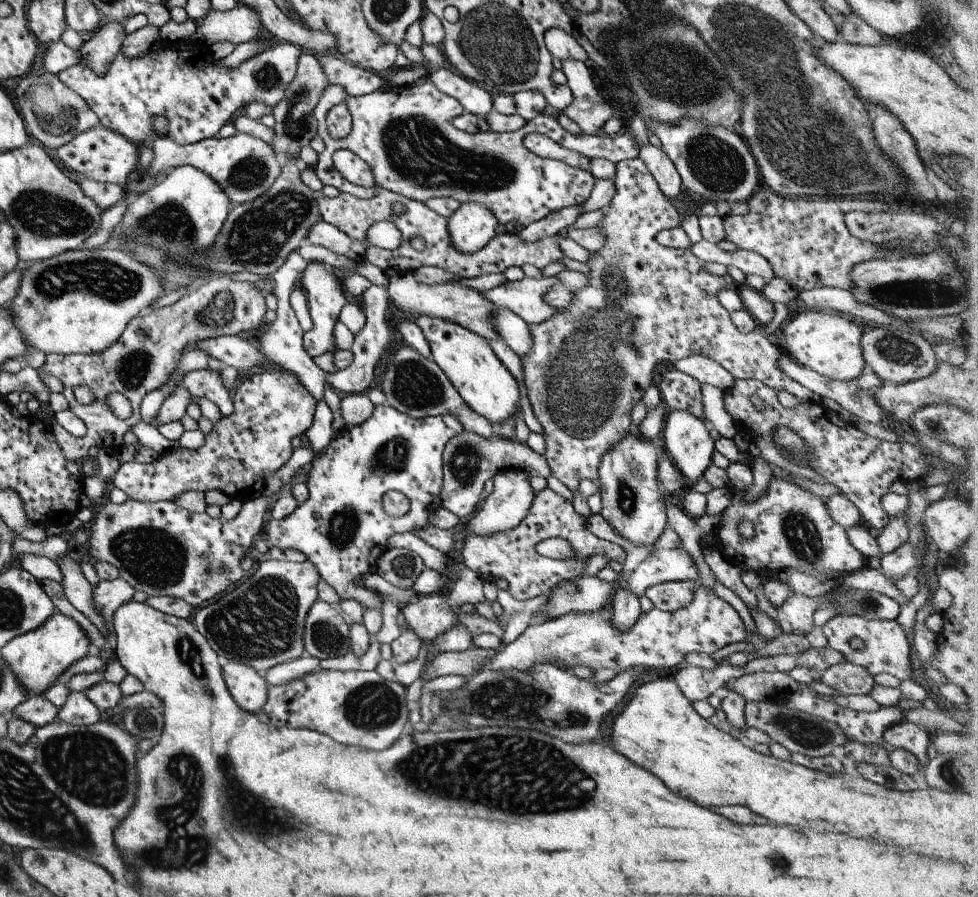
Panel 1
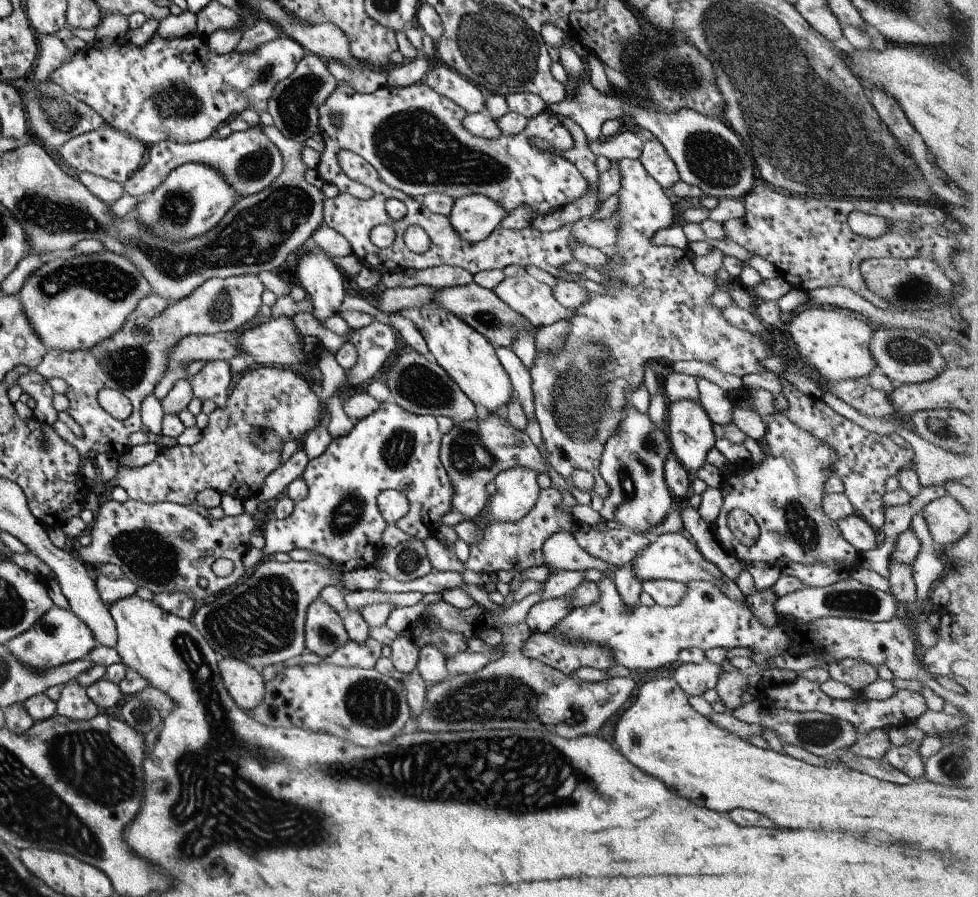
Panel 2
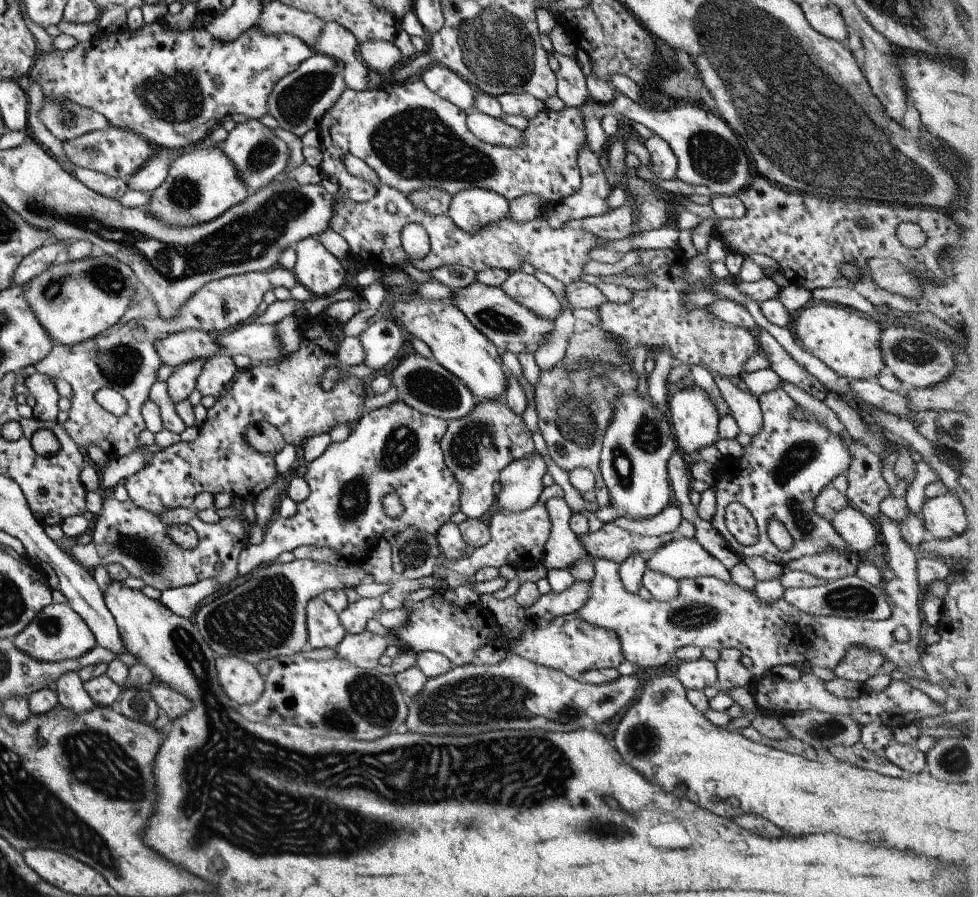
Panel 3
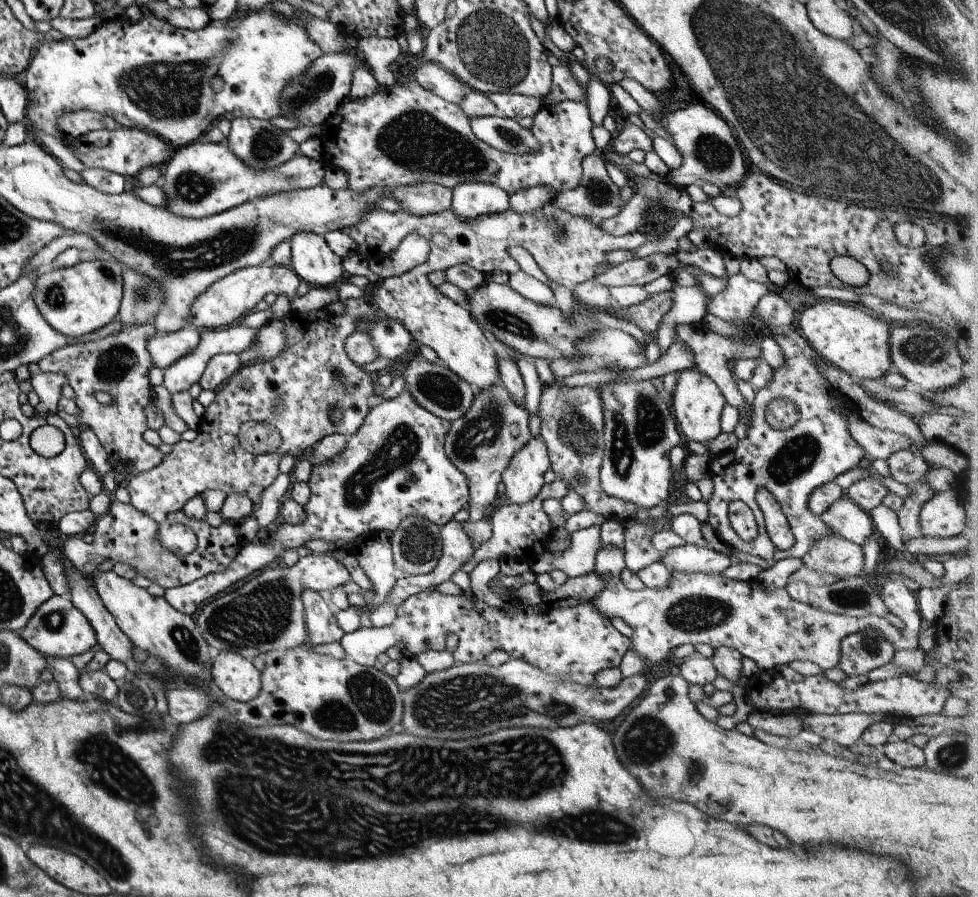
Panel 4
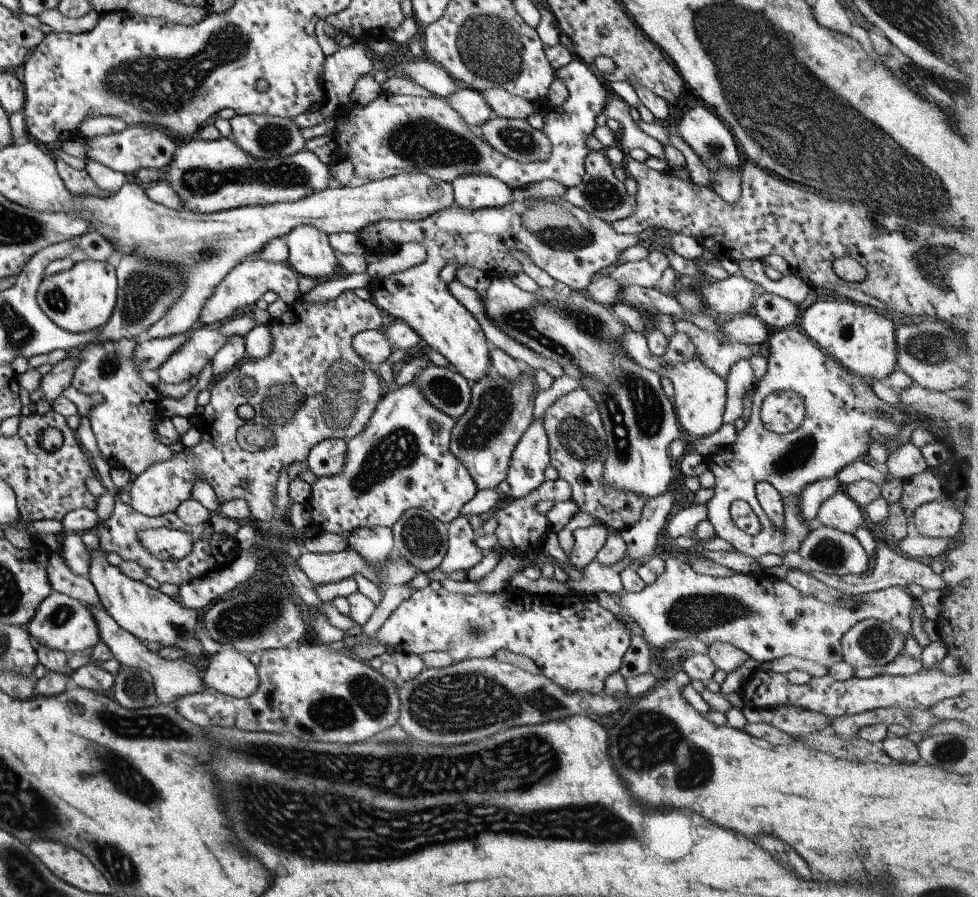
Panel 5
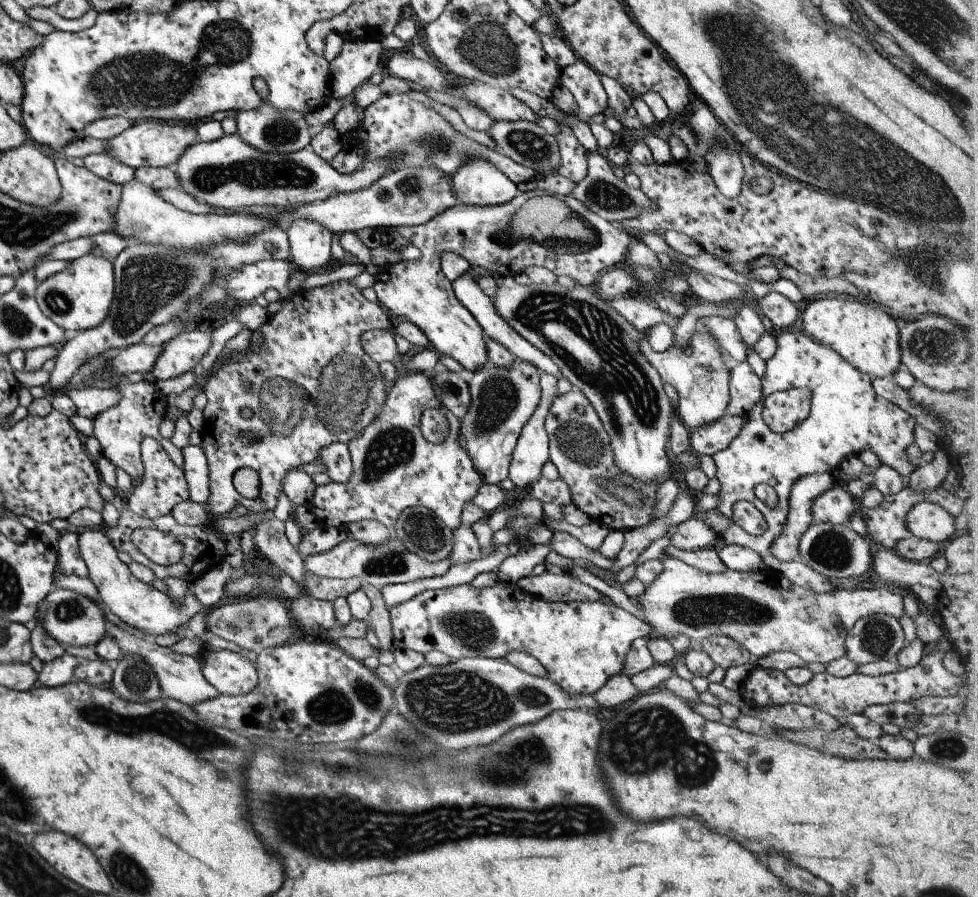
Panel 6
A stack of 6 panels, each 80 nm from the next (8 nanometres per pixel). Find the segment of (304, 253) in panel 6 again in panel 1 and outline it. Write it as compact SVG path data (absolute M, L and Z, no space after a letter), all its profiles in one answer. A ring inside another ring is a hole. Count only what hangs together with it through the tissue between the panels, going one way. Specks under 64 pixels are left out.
M308 262L305 270L301 272L299 286L306 296L309 317L311 317L312 322L309 332L302 334L302 348L311 358L326 352L333 354L336 349L333 326L338 321L341 308L346 304L341 288L340 276L334 268L323 266L321 262Z

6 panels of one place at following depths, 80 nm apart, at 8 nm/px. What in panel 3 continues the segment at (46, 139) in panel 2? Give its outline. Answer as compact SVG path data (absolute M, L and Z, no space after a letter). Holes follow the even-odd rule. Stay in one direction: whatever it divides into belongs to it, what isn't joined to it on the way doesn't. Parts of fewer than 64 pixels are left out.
M59 98L50 102L47 114L40 116L39 120L53 138L62 142L108 126L101 114L69 100L59 102Z

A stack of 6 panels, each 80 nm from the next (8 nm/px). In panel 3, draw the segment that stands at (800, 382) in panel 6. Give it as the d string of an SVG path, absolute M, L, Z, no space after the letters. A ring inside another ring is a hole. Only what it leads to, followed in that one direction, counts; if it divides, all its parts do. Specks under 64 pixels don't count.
M779 379L779 387L775 387L769 392L760 394L757 397L758 405L762 414L760 429L750 436L749 444L742 446L742 453L737 457L722 457L715 466L715 484L711 490L714 494L714 513L710 523L724 538L727 548L734 552L739 558L742 556L763 557L775 564L787 565L789 562L796 562L805 556L811 556L819 551L824 551L829 547L843 549L846 551L846 542L836 533L827 518L814 511L814 498L819 491L827 486L835 476L848 470L851 462L850 450L840 439L839 435L833 434L825 425L822 425L816 418L793 419L789 417L789 412L798 406L792 398L785 392L784 384ZM733 501L739 501L754 518L758 528L758 539L751 546L739 544L724 523L724 508ZM775 517L780 520L787 532L790 534L792 545L786 551L780 551L770 540L766 533L767 519Z

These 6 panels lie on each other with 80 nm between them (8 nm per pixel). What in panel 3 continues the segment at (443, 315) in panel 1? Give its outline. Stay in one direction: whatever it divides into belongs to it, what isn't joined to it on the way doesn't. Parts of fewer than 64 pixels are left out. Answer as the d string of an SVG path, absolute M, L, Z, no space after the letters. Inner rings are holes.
M477 281L453 291L450 303L467 318L467 322L475 330L487 338L488 342L515 355L519 352L533 354L538 350L546 335L554 329L554 320L537 318L531 310L527 310L525 306L519 306L515 300L503 294L501 288L484 286Z

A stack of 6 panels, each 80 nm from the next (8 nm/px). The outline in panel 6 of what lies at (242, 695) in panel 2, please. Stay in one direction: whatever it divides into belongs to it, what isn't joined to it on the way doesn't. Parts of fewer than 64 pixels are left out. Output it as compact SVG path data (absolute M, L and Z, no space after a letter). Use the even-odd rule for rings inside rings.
M212 649L200 656L202 677L220 695L244 695L257 684L257 671L244 656Z

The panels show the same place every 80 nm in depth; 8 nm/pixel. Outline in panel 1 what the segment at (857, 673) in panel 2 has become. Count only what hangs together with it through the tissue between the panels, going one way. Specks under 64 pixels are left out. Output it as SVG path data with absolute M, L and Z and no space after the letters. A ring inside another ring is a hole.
M848 661L839 662L820 674L820 682L837 691L841 696L868 695L874 686L873 677L867 669Z

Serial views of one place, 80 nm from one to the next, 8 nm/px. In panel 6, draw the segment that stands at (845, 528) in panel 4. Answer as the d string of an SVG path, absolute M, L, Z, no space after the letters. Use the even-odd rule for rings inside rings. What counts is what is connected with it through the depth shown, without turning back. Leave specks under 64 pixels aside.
M838 481L829 490L814 498L810 508L812 522L848 526L848 518L855 510L852 499L844 484Z

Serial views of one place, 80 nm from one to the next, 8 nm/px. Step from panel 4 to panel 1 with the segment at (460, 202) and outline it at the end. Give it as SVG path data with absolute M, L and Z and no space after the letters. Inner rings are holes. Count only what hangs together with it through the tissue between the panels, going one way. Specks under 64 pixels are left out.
M477 202L459 203L459 210L455 210L446 220L451 246L461 254L473 254L483 249L496 236L497 224L491 210Z

